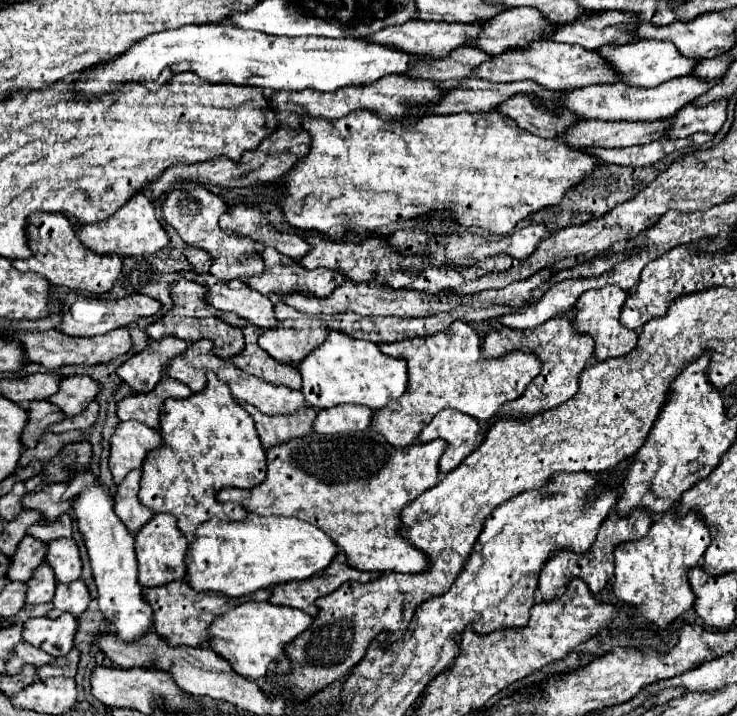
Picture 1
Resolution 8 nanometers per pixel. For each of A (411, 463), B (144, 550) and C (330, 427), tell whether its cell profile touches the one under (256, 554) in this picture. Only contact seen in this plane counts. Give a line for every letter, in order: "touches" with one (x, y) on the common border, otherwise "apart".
A: touches (303, 521)
B: touches (185, 560)
C: apart

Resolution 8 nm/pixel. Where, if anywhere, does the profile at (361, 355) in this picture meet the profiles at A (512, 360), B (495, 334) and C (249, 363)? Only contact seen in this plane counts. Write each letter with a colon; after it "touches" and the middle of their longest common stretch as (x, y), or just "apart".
A: touches (407, 375)
B: apart
C: touches (300, 376)

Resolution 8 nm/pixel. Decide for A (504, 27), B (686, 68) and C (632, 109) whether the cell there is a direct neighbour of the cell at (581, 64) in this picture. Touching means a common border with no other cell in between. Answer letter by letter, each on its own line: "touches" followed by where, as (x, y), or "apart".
A: touches (516, 47)
B: touches (607, 65)
C: touches (588, 85)

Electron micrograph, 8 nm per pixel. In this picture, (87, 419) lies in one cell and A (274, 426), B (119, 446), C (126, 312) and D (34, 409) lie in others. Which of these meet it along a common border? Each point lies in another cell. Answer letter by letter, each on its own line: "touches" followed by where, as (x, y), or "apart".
A: apart
B: apart
C: apart
D: touches (56, 423)

